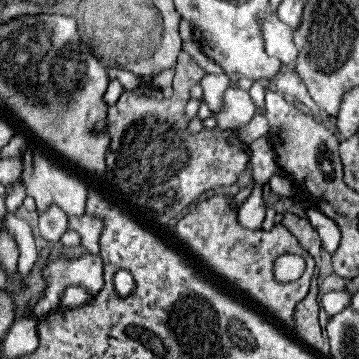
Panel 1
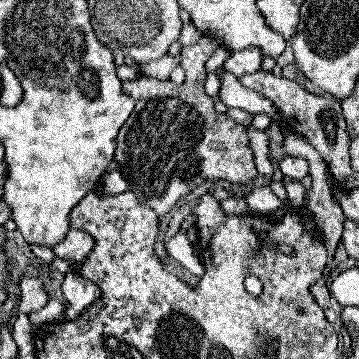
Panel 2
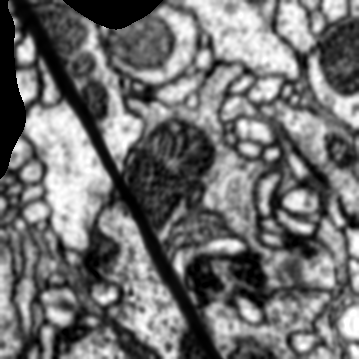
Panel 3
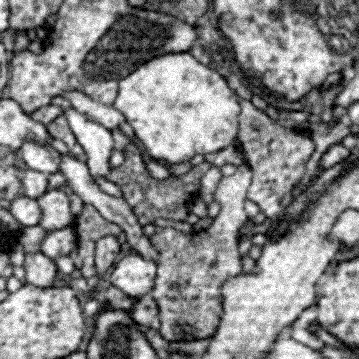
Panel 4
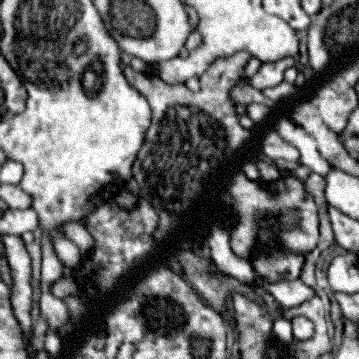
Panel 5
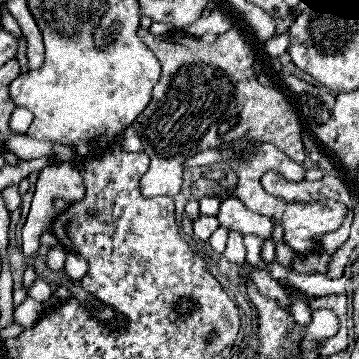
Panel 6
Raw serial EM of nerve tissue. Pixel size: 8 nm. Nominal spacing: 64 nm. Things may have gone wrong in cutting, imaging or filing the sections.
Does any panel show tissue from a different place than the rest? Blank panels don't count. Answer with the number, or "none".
4

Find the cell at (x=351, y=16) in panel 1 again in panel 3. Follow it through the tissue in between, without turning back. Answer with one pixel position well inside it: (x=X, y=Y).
(x=358, y=67)

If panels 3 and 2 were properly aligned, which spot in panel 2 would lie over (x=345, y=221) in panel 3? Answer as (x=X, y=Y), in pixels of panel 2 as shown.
(x=338, y=183)

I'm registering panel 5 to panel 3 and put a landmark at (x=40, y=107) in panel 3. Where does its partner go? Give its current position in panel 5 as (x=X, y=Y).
(x=10, y=114)

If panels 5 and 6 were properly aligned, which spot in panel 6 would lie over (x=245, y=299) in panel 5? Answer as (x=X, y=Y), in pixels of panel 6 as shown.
(x=266, y=291)

